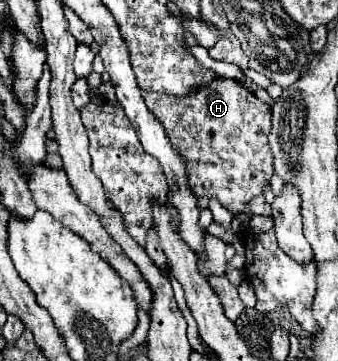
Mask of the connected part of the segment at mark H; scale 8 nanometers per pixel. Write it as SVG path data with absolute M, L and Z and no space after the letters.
M219 76L209 86L189 90L185 98L153 94L141 90L143 100L153 116L165 128L173 148L181 154L187 168L187 186L201 198L217 198L233 216L257 196L273 176L273 154L267 144L271 130L271 108L263 104L239 80Z

